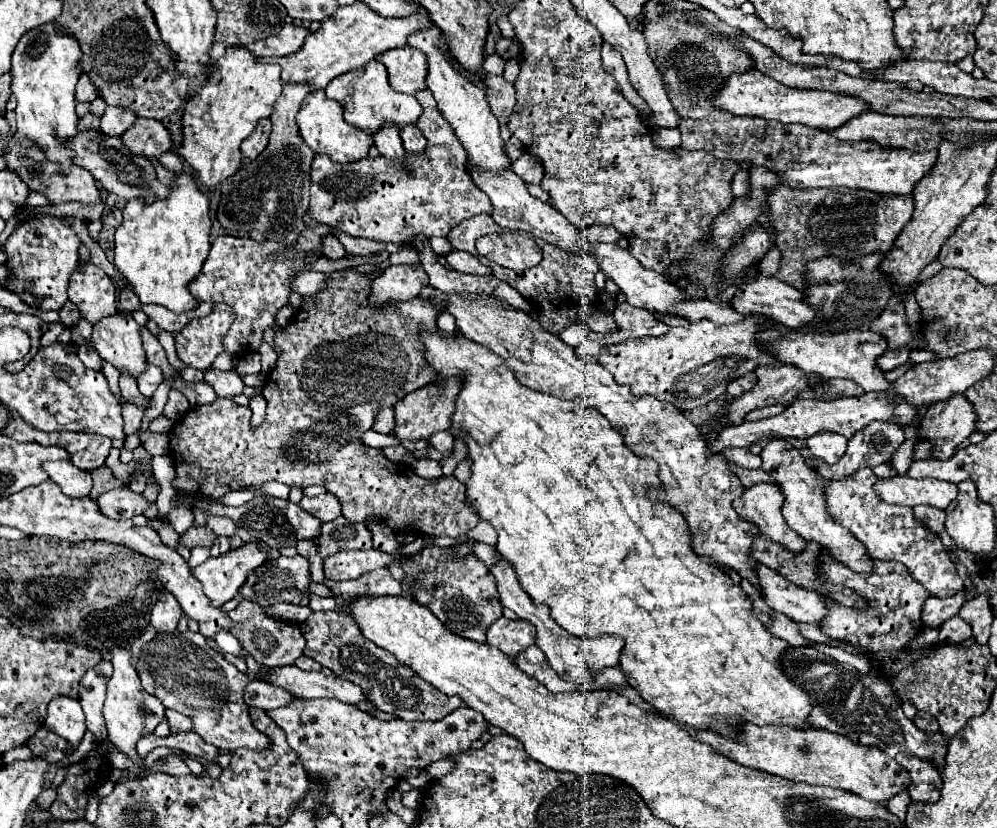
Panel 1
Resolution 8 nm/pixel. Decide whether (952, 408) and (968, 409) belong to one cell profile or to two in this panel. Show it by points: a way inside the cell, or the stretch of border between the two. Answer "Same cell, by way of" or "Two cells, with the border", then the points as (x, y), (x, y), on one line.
Same cell, by way of (959, 403)

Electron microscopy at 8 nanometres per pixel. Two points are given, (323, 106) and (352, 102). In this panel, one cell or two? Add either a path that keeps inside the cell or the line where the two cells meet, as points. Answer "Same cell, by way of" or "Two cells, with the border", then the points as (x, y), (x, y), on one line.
Two cells, with the border (325, 90), (327, 97), (339, 101), (342, 105), (348, 124), (354, 125), (360, 130), (364, 129), (371, 132), (373, 135)

